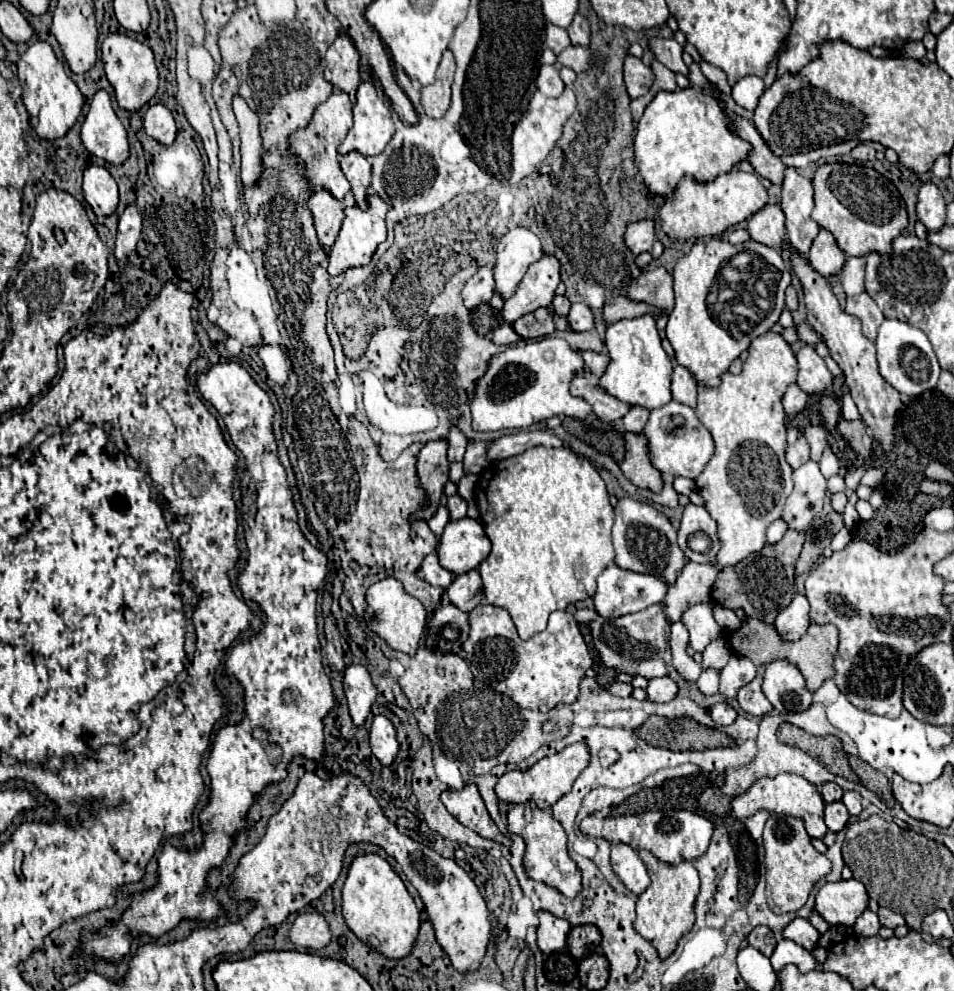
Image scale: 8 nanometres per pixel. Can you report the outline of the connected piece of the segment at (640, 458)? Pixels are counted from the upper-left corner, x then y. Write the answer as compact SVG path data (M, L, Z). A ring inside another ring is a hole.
M626 433L626 457L620 463L624 477L640 489L650 489L652 493L662 491L662 475L652 467L646 451L646 437L638 433Z

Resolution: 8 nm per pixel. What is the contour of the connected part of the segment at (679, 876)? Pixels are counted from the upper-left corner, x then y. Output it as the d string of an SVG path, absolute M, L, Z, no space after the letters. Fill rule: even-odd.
M642 851L640 859L644 861L648 875L652 879L652 883L646 887L646 891L638 897L636 901L636 921L634 921L634 929L636 933L640 933L646 941L652 943L652 947L658 951L660 959L670 957L676 947L678 941L692 929L694 925L694 901L698 895L698 871L694 869L692 863L680 863L676 867L670 867L658 859L654 859L654 855L650 855L650 851Z

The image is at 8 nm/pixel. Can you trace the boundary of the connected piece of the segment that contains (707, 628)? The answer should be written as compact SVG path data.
M694 605L684 615L682 621L690 633L690 647L694 651L704 651L718 637L718 623L712 617L710 605Z

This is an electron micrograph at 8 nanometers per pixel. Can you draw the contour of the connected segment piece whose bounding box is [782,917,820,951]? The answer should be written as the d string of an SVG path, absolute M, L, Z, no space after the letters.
M796 917L792 923L786 925L786 929L782 931L782 937L790 939L790 941L794 941L798 945L802 945L808 951L812 951L814 945L816 945L816 941L818 941L818 937L820 937L820 933L808 923L808 919Z

